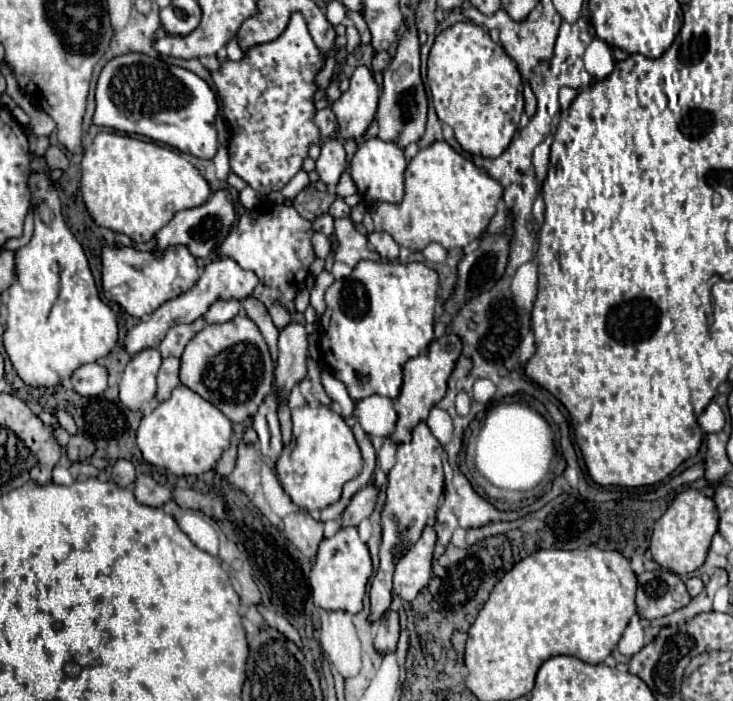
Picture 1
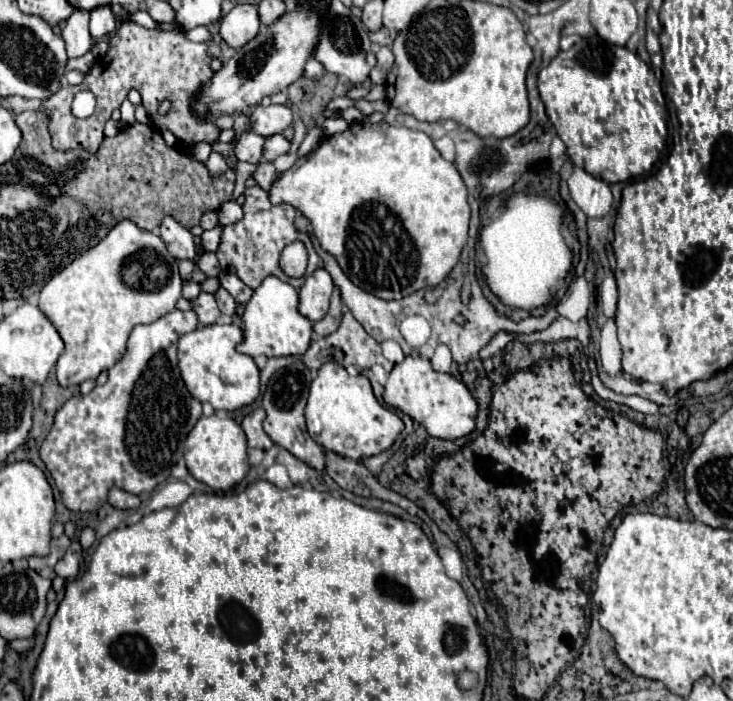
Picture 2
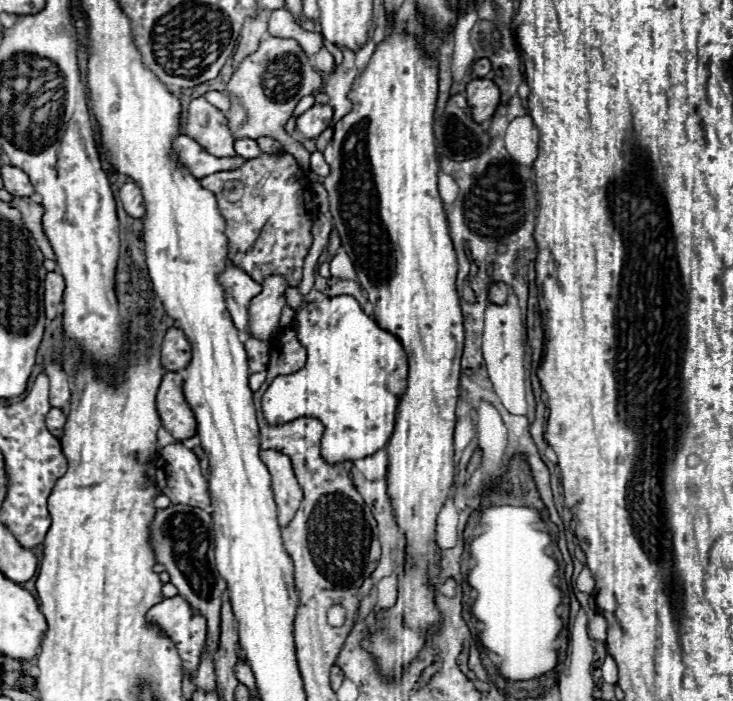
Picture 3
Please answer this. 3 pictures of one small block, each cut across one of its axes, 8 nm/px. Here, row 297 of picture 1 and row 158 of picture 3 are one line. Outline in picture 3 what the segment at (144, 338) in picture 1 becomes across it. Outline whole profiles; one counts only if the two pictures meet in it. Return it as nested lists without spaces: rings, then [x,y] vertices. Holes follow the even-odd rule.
[[[184,134],[174,140],[174,148],[178,152],[180,162],[184,166],[188,166],[196,178],[204,178],[204,176],[210,176],[216,172],[226,172],[226,170],[230,172],[230,170],[244,166],[244,162],[246,162],[246,158],[242,158],[242,156],[216,158],[216,156],[208,154],[206,148],[200,146],[194,138],[184,136]]]

